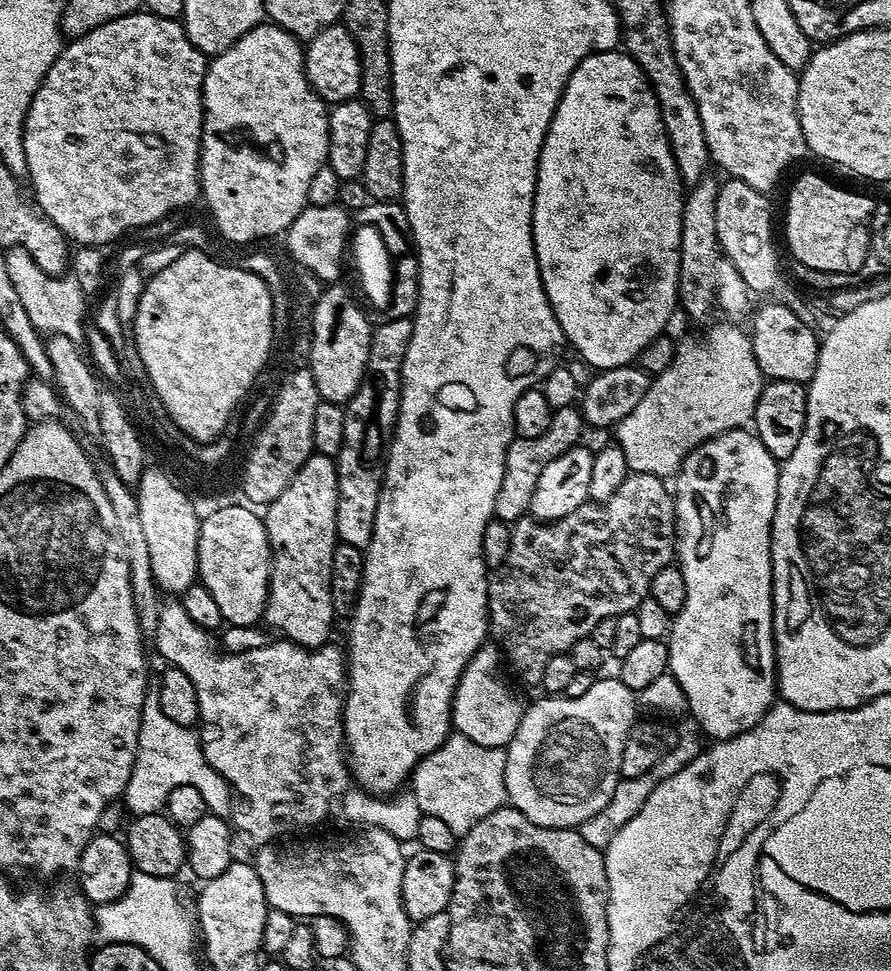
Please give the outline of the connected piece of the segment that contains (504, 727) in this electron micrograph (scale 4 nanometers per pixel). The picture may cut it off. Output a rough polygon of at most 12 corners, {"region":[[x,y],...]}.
{"region":[[485,642],[452,699],[459,735],[504,748],[525,705],[499,680],[502,656]]}

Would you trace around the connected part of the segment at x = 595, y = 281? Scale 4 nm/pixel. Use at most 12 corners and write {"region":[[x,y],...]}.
{"region":[[639,63],[570,74],[532,241],[596,370],[678,308],[686,188]]}

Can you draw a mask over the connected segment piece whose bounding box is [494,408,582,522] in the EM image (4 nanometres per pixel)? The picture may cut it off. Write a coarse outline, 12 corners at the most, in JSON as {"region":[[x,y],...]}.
{"region":[[557,408],[542,434],[512,439],[497,521],[529,515],[547,463],[573,447],[581,417]]}

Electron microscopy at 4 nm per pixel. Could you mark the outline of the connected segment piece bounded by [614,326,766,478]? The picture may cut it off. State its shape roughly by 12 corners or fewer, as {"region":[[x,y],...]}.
{"region":[[728,326],[682,347],[615,425],[633,472],[675,477],[753,423],[766,377]]}

